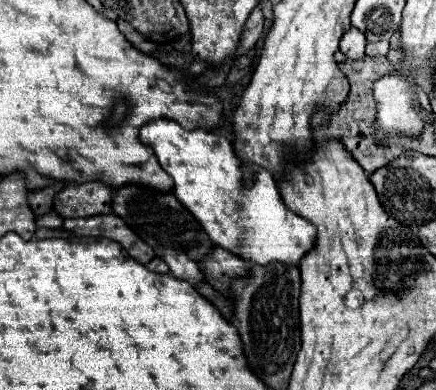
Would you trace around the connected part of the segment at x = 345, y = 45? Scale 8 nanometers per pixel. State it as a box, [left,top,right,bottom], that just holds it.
[340,27,366,59]

